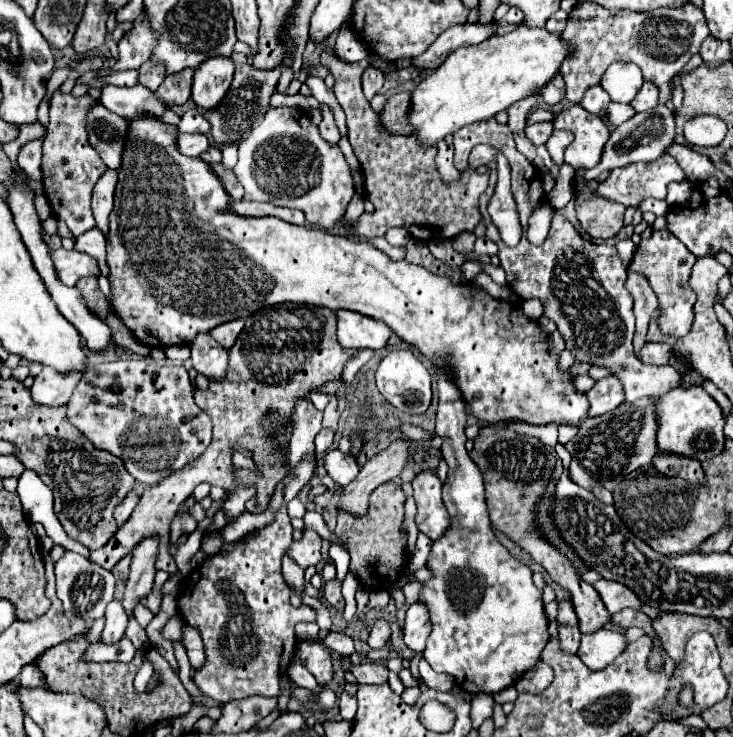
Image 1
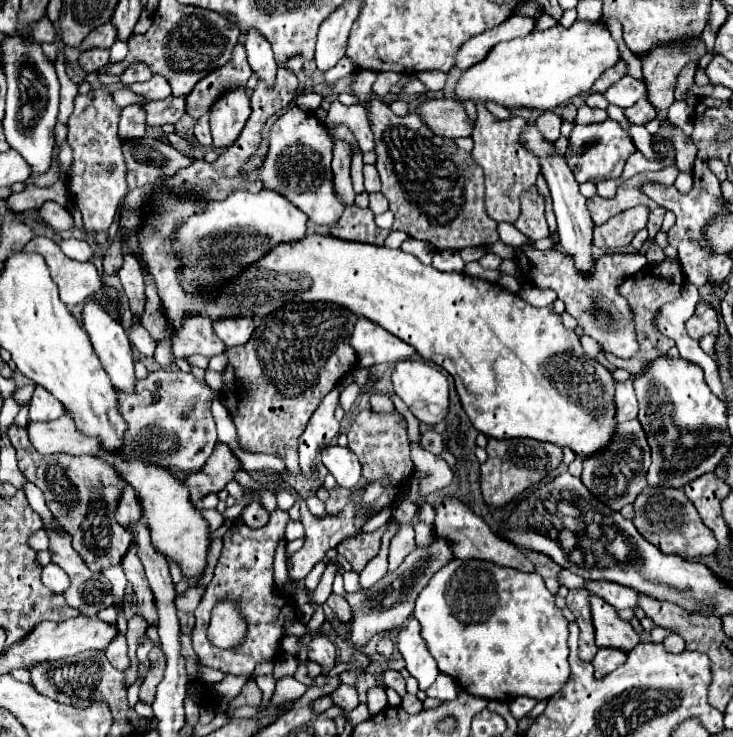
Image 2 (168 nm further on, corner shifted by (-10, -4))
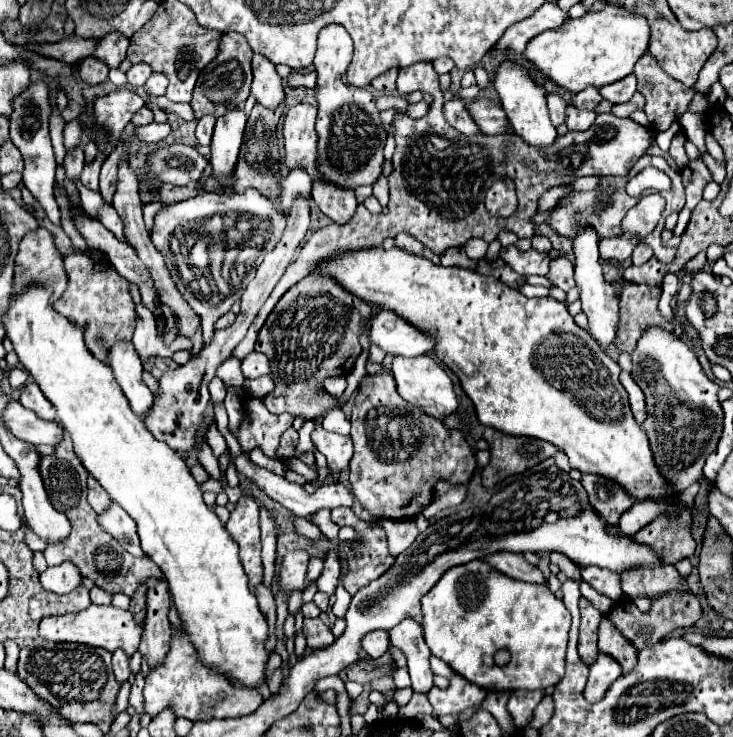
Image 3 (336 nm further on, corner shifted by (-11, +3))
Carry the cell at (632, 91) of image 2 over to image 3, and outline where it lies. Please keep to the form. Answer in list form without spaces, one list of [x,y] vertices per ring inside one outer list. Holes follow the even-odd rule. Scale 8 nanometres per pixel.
[[[628,75],[612,85],[600,87],[600,95],[610,103],[626,103],[636,93],[636,75]]]

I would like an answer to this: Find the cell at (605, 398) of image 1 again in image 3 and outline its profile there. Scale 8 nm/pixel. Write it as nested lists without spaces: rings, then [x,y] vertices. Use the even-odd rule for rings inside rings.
[[[624,371],[620,373],[620,383],[624,385],[624,389],[628,393],[630,409],[632,409],[636,423],[642,423],[644,421],[644,393],[642,393],[642,389],[632,381],[630,373],[624,373]]]

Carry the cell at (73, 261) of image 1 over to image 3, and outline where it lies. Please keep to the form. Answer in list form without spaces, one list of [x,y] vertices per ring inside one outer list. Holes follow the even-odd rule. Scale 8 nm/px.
[[[48,229],[26,233],[20,241],[14,271],[14,291],[24,285],[40,283],[54,289],[52,301],[60,299],[68,287],[68,275],[62,263],[62,253],[54,243],[54,235]]]

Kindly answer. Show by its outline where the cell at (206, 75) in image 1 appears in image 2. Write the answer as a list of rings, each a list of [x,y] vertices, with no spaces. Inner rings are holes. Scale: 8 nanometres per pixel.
[[[235,88],[227,92],[227,96],[219,98],[209,112],[213,146],[215,148],[231,146],[239,138],[249,114],[251,114],[249,96],[245,94],[243,88]]]

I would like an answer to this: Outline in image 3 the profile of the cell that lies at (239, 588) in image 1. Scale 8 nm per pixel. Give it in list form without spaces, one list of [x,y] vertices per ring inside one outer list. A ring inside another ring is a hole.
[[[240,497],[236,509],[230,513],[226,523],[230,537],[240,547],[240,561],[250,579],[250,591],[262,583],[262,561],[260,561],[260,527],[258,527],[258,509],[252,497]]]

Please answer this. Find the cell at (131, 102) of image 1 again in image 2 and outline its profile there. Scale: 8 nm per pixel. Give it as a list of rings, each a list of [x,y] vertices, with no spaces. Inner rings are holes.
[[[127,106],[123,108],[123,116],[119,122],[119,140],[135,140],[135,138],[143,138],[145,134],[145,112],[143,106]]]

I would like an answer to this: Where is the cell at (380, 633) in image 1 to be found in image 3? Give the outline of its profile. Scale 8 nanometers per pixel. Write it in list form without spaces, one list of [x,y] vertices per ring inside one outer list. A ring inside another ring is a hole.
[[[386,631],[368,633],[368,637],[364,637],[364,641],[362,641],[362,647],[364,647],[364,651],[366,651],[370,657],[378,659],[378,657],[382,657],[382,655],[388,651],[388,647],[390,647],[390,637],[388,637]]]

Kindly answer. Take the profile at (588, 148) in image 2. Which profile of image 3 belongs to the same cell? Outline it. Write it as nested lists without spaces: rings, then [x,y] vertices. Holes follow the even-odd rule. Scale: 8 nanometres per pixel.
[[[436,95],[430,111],[422,119],[412,119],[398,111],[392,121],[396,151],[392,155],[394,169],[388,175],[390,213],[373,215],[363,204],[359,204],[352,221],[344,225],[330,223],[314,231],[302,247],[298,259],[288,265],[260,313],[254,317],[242,343],[234,347],[232,355],[236,359],[244,359],[254,351],[258,331],[278,299],[288,291],[288,287],[306,277],[322,259],[328,259],[338,251],[380,247],[386,237],[396,237],[402,231],[418,237],[418,241],[438,255],[448,247],[462,247],[470,237],[480,237],[490,243],[504,229],[516,233],[520,239],[530,239],[536,227],[534,215],[538,213],[538,199],[548,189],[572,183],[576,177],[584,175],[624,175],[646,153],[652,139],[650,129],[634,123],[630,117],[620,119],[612,113],[600,113],[590,129],[568,131],[564,137],[558,137],[552,147],[552,157],[540,157],[536,149],[520,141],[516,135],[508,141],[504,135],[478,133],[474,137],[466,137],[456,133],[456,129],[444,121],[440,101],[444,101],[442,95]],[[502,175],[510,175],[516,181],[518,191],[518,211],[508,219],[490,217],[484,209],[484,189],[488,189],[488,185]]]

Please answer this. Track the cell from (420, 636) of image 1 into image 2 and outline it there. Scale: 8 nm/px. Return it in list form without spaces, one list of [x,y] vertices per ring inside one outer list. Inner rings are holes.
[[[411,618],[403,632],[399,632],[397,636],[397,650],[401,652],[409,674],[419,682],[419,690],[427,690],[439,676],[439,668],[433,656],[427,652],[419,630],[421,630],[419,622]]]

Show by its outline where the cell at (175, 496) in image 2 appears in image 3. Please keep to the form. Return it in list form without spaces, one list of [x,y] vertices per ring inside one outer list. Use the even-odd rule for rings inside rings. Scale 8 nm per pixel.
[[[28,285],[22,291],[10,295],[10,305],[2,315],[2,323],[6,337],[12,341],[14,351],[20,359],[20,365],[32,375],[42,393],[56,407],[56,419],[70,433],[74,451],[80,457],[82,465],[90,471],[92,477],[98,479],[112,501],[118,503],[132,519],[136,519],[142,549],[162,569],[174,605],[184,621],[188,635],[192,637],[192,643],[200,653],[200,659],[206,665],[216,667],[218,673],[230,675],[232,679],[238,679],[248,687],[260,685],[262,679],[266,679],[264,667],[268,653],[264,651],[264,641],[268,635],[268,625],[264,621],[264,615],[260,613],[256,595],[248,589],[248,577],[238,559],[238,545],[228,537],[218,515],[202,501],[200,485],[190,475],[184,459],[164,441],[154,439],[140,421],[140,417],[148,413],[148,405],[152,405],[152,391],[142,381],[142,363],[132,341],[116,341],[116,345],[112,345],[108,353],[108,367],[88,351],[84,343],[84,329],[72,323],[68,317],[60,315],[52,307],[50,297],[52,289],[44,285]]]

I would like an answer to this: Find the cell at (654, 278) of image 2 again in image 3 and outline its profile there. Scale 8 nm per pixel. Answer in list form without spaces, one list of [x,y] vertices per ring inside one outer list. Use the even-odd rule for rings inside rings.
[[[628,283],[622,289],[620,299],[620,323],[614,339],[614,347],[620,353],[634,353],[638,339],[650,327],[662,327],[670,331],[668,323],[658,311],[658,299],[662,295],[660,287]]]

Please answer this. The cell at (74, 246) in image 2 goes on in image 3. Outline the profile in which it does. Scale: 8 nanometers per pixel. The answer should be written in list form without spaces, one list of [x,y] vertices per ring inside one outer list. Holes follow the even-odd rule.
[[[30,81],[26,91],[16,95],[12,99],[12,115],[10,115],[10,141],[18,147],[18,151],[24,157],[24,185],[30,189],[30,193],[38,199],[38,203],[44,207],[46,215],[54,225],[60,225],[60,209],[54,199],[54,171],[56,171],[56,161],[54,161],[54,151],[50,145],[50,115],[52,115],[52,105],[50,105],[50,89],[44,81]]]

